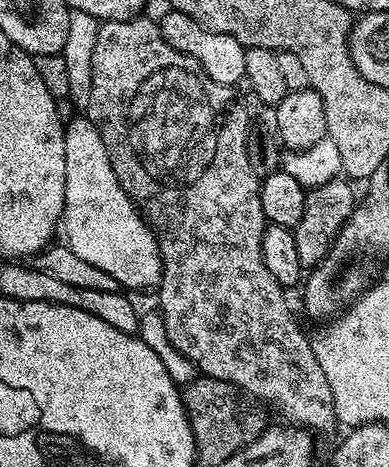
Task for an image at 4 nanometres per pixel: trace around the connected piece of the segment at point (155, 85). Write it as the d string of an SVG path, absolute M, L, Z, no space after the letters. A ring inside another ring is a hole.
M145 18L111 19L98 26L95 53L91 56L91 97L87 118L95 125L95 129L99 129L103 145L107 145L107 157L111 161L111 169L115 169L115 177L119 177L119 185L123 185L123 189L129 194L157 239L161 254L161 286L156 288L155 295L158 305L161 306L159 314L167 329L167 337L171 345L175 345L175 349L183 353L183 357L193 362L193 366L202 376L228 383L230 387L246 396L254 395L258 404L266 408L274 407L285 418L282 420L286 424L303 427L310 433L336 428L338 421L335 401L331 397L331 385L327 385L327 373L323 373L323 368L319 366L310 336L305 336L304 329L297 324L297 319L285 300L286 288L281 287L279 281L271 277L267 265L263 265L263 233L267 224L261 204L261 179L251 169L251 161L247 157L247 137L251 130L249 111L233 96L233 87L219 85L219 81L211 81L211 77L207 77L203 65L199 65L195 57L187 57L179 53L179 49L171 49L171 45L163 41L160 26L154 20L152 23Z

